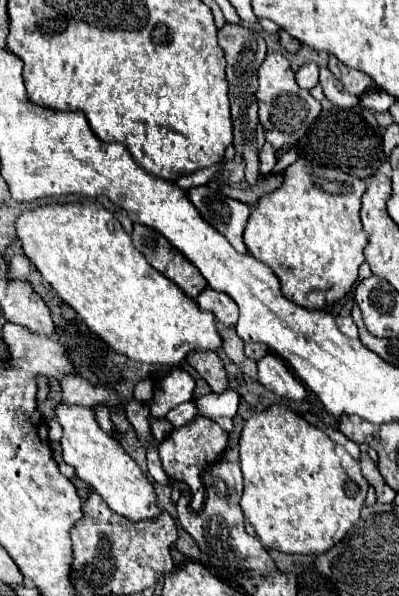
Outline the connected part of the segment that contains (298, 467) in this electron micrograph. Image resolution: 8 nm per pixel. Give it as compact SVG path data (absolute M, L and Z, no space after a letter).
M270 406L266 410L262 410L262 412L252 414L250 420L242 428L238 446L240 446L240 466L242 466L242 474L244 474L244 494L242 494L240 506L244 510L246 520L256 528L256 536L260 538L260 542L266 548L274 548L274 550L280 550L280 552L286 552L286 554L316 554L318 556L318 554L328 552L334 544L338 544L346 536L346 532L358 522L360 510L364 506L364 498L366 498L366 492L368 492L368 482L360 472L360 464L340 444L334 444L322 430L318 430L316 426L306 422L302 416L292 412L290 408L286 408L286 406Z

